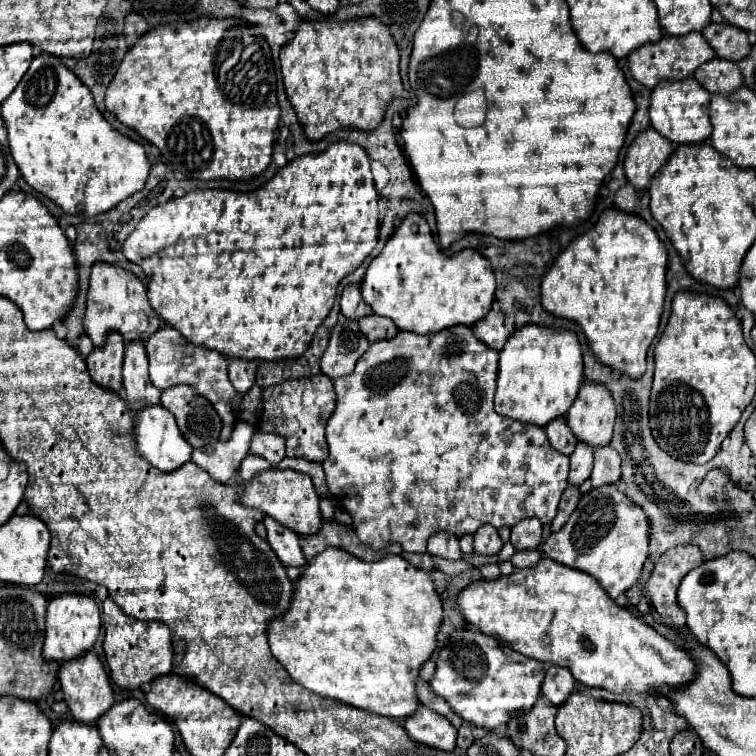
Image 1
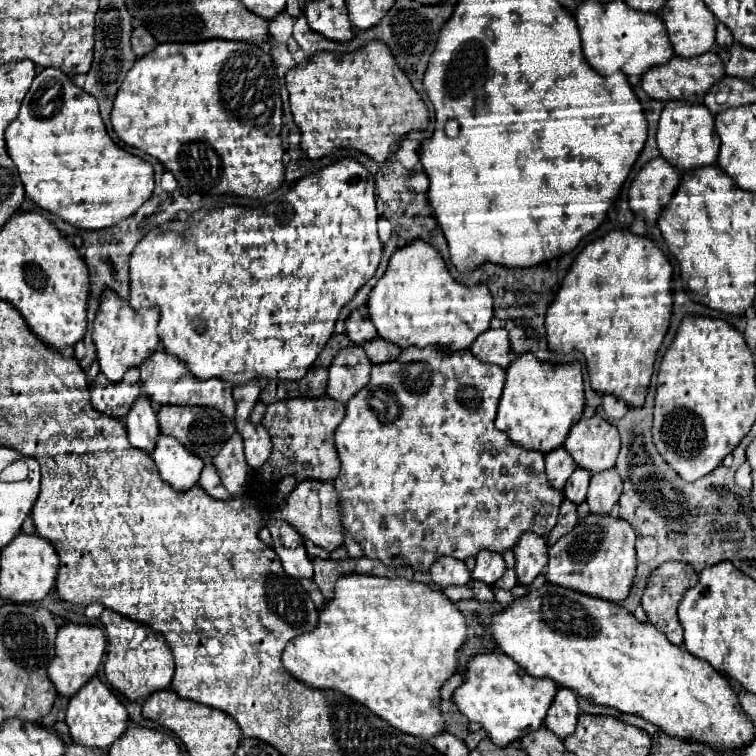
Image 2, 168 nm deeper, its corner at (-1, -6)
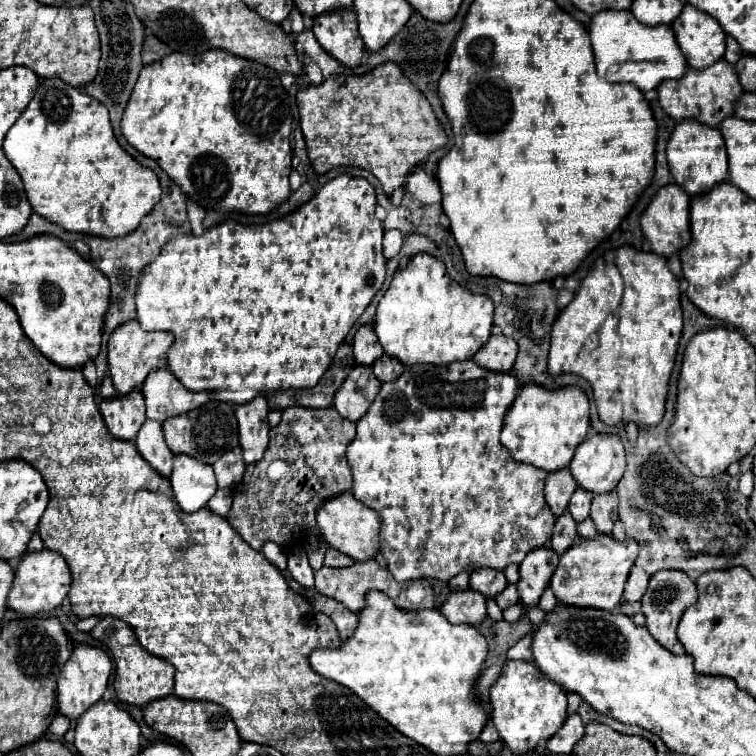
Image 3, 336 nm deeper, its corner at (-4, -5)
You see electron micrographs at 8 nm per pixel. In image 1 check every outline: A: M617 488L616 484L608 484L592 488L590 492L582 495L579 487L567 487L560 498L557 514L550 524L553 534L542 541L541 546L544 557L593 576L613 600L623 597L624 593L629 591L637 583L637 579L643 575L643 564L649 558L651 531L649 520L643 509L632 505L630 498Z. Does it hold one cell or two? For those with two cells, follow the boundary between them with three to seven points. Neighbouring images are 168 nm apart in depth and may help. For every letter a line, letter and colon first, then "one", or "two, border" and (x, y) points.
A: two, border (582, 495), (571, 515), (553, 533)

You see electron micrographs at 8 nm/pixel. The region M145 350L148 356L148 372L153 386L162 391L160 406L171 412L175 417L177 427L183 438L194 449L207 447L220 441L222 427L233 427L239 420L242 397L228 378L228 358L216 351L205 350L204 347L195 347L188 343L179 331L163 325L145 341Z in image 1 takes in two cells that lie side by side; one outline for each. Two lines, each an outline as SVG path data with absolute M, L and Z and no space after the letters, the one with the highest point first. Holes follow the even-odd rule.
M163 325L145 341L148 356L148 372L153 386L165 391L177 385L187 385L204 396L214 406L224 427L233 427L239 420L242 397L228 378L228 358L216 351L205 350L188 343L179 331Z
M177 385L162 391L160 406L171 412L183 438L194 449L220 441L221 418L214 406L195 389Z

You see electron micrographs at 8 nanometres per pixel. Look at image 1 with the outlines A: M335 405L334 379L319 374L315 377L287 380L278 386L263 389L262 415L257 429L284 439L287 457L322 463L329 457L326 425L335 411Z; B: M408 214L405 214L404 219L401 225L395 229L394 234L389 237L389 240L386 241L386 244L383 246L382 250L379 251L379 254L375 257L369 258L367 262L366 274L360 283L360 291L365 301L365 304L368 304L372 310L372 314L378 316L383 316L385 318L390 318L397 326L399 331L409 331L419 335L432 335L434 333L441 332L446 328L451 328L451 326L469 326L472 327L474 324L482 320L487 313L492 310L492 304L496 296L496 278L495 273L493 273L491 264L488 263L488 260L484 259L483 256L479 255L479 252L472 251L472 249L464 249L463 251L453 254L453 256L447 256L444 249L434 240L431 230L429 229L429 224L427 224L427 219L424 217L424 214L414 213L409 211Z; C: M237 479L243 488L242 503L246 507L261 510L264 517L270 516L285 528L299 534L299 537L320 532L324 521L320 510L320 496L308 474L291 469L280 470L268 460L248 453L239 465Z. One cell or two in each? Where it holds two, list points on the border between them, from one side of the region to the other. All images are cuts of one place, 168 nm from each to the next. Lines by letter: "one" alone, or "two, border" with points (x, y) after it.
A: one
B: one
C: two, border (273, 467), (262, 471), (246, 482), (239, 482)

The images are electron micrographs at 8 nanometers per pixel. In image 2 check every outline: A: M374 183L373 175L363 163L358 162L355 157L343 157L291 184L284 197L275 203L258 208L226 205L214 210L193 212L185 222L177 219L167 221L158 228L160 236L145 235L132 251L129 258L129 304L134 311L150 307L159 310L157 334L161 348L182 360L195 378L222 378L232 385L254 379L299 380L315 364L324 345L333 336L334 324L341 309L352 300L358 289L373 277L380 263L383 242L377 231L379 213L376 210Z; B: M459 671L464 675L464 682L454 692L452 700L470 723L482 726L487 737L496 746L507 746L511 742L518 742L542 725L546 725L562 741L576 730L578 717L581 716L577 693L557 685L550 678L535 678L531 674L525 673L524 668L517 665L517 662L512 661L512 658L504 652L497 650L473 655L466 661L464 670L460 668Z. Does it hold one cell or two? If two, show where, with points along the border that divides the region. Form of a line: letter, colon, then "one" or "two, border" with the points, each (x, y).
A: one
B: two, border (557, 685), (554, 697), (547, 709), (544, 724)

